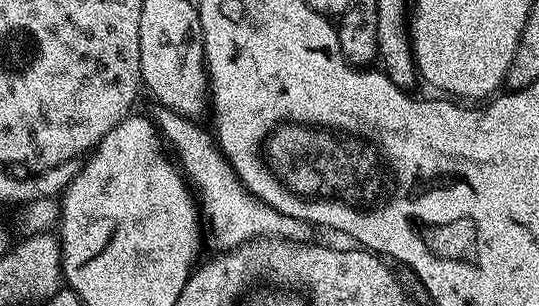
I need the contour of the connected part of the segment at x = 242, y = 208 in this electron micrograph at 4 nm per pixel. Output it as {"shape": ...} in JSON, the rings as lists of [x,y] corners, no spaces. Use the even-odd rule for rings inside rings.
{"shape":[[[158,104],[151,120],[157,126],[158,133],[167,142],[168,148],[177,152],[176,164],[186,181],[189,182],[198,202],[200,212],[203,214],[204,224],[207,226],[207,241],[214,245],[214,250],[224,251],[234,249],[248,241],[255,241],[258,237],[278,237],[284,241],[309,241],[311,226],[305,221],[295,219],[291,215],[283,215],[283,211],[275,211],[273,207],[267,207],[267,203],[260,201],[235,175],[229,160],[221,154],[217,147],[214,134],[208,128],[200,129],[197,123],[182,114],[168,109],[167,106]]]}

